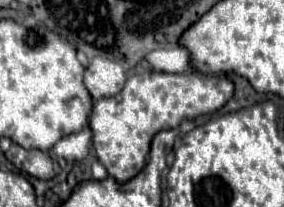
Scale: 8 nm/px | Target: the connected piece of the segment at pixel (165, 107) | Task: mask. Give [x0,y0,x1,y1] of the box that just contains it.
[89,71,233,183]

